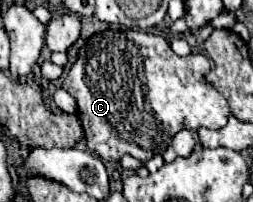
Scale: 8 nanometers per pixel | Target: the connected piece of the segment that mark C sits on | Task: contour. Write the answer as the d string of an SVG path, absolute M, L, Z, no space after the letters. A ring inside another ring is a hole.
M107 29L103 33L95 33L87 39L87 43L79 49L79 55L77 55L77 61L71 65L69 73L65 75L65 81L63 81L63 89L69 91L73 97L75 97L75 103L77 103L77 113L79 113L79 119L81 119L81 125L83 125L83 131L85 131L85 139L87 139L87 149L97 153L103 161L109 161L109 163L119 163L123 155L133 155L137 159L151 159L153 155L161 155L175 133L179 133L181 129L189 129L189 131L197 131L201 127L209 127L209 129L219 129L227 123L231 111L229 111L229 105L227 105L227 99L213 87L205 81L205 73L209 73L211 69L211 61L201 55L201 53L189 53L185 57L179 57L173 53L173 49L169 47L169 43L161 37L161 35L153 35L153 33L145 33L145 31L135 31L135 29ZM115 57L121 57L125 61L119 61L119 63L125 63L125 67L121 67L121 75L115 77ZM137 81L147 81L147 95L145 95L145 101L139 101L137 103Z

